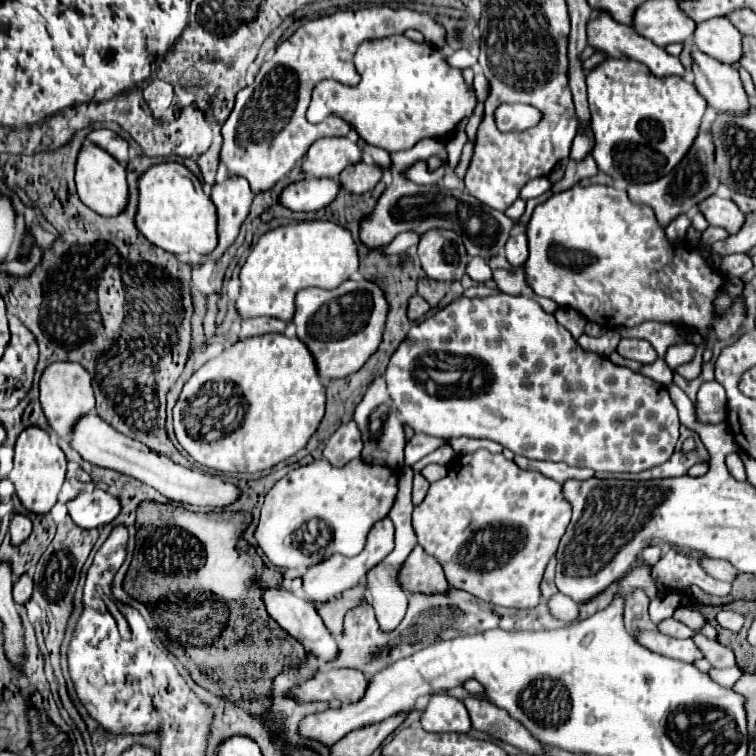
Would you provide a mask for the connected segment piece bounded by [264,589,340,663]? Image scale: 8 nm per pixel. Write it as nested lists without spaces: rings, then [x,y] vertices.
[[[270,589],[264,593],[264,603],[268,613],[272,615],[272,619],[284,629],[288,631],[288,635],[292,635],[304,649],[308,649],[314,657],[322,657],[322,661],[330,663],[338,657],[340,649],[336,645],[336,639],[330,635],[330,631],[324,627],[322,619],[318,617],[318,613],[314,611],[314,607],[310,603],[306,603],[304,599],[294,597],[290,591],[284,589]]]

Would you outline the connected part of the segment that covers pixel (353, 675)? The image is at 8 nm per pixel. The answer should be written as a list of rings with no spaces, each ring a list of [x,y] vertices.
[[[326,669],[314,679],[292,689],[292,695],[300,701],[332,701],[358,703],[366,693],[368,677],[360,669]]]

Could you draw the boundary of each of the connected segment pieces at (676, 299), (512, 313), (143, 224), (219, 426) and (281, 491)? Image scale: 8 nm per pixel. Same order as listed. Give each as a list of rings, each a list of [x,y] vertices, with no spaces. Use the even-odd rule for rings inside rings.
[[[608,185],[572,187],[568,191],[552,195],[548,201],[538,205],[526,227],[530,257],[524,263],[526,283],[540,297],[552,299],[558,307],[576,309],[588,321],[606,327],[634,327],[644,321],[658,321],[670,325],[690,325],[708,341],[722,341],[736,333],[746,321],[746,299],[744,295],[724,309],[716,309],[716,299],[724,293],[726,277],[712,269],[708,259],[686,243],[672,245],[666,239],[662,225],[654,211],[646,205],[630,203],[626,191]]]
[[[496,293],[482,299],[464,299],[458,297],[454,303],[450,303],[446,309],[434,313],[426,321],[414,325],[406,339],[400,343],[398,351],[392,355],[390,365],[386,369],[388,379],[388,391],[398,407],[400,419],[410,425],[414,431],[432,435],[438,439],[448,437],[476,437],[476,439],[490,439],[500,443],[502,447],[510,449],[514,455],[522,455],[528,459],[540,459],[540,461],[554,461],[554,463],[566,463],[570,467],[590,467],[592,471],[606,471],[606,473],[638,473],[644,469],[652,469],[656,465],[662,465],[674,451],[678,441],[678,413],[676,407],[668,395],[668,389],[642,373],[630,371],[628,367],[614,365],[608,357],[584,351],[576,339],[554,319],[554,315],[546,313],[534,299],[526,297],[512,297],[504,293]]]
[[[160,163],[150,167],[138,181],[140,203],[136,215],[136,227],[156,247],[174,255],[190,251],[210,253],[218,245],[218,217],[216,207],[202,191],[202,183],[182,163]],[[202,203],[202,205],[198,205]],[[210,237],[210,239],[206,239]]]
[[[284,333],[240,339],[218,357],[206,361],[184,383],[182,391],[194,391],[194,403],[190,405],[190,395],[182,395],[186,403],[178,405],[178,411],[174,407],[176,439],[200,465],[222,473],[258,473],[292,457],[306,447],[326,411],[326,389],[318,379],[310,349],[298,337],[286,337]]]
[[[362,457],[352,459],[344,467],[334,467],[326,459],[312,461],[284,475],[266,495],[260,525],[256,529],[258,545],[264,549],[266,557],[274,565],[290,569],[306,569],[308,565],[314,565],[326,559],[326,555],[334,553],[354,557],[364,549],[366,535],[372,529],[372,525],[390,513],[396,493],[398,493],[398,475],[396,471],[390,471],[390,467],[374,467],[366,463]]]

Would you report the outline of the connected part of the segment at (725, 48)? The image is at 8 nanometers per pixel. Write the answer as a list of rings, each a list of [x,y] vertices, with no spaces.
[[[714,17],[698,23],[692,41],[702,53],[722,63],[738,63],[742,57],[740,39],[740,31],[726,17]]]

